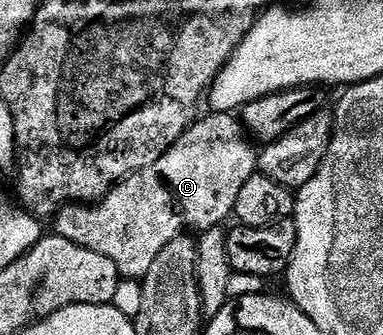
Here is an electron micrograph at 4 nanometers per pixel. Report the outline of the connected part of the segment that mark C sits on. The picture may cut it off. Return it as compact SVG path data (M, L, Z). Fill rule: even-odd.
M214 111L208 114L208 117L200 116L185 135L181 135L181 139L177 139L177 143L173 143L161 159L157 159L157 163L131 173L100 201L63 206L53 218L54 232L69 239L69 243L77 243L77 247L85 247L89 251L97 251L97 255L113 259L120 278L141 279L149 267L153 267L157 255L161 255L173 239L184 236L185 231L204 231L222 226L223 220L235 212L241 187L245 187L245 183L257 172L257 149L238 116Z

